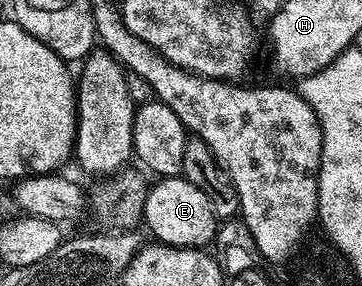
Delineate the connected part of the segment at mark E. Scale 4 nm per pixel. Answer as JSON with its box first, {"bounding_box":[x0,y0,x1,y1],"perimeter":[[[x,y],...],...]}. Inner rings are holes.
{"bounding_box":[142,177,218,249],"perimeter":[[[165,177],[155,182],[157,185],[147,190],[144,198],[144,211],[142,214],[143,224],[148,224],[148,229],[153,233],[155,240],[161,245],[176,245],[180,249],[204,249],[211,246],[216,240],[218,218],[212,200],[201,189],[194,187],[187,177]]]}

